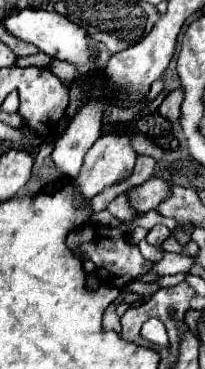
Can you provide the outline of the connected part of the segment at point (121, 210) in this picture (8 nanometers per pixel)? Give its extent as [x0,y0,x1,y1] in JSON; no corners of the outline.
[108,193,136,217]

